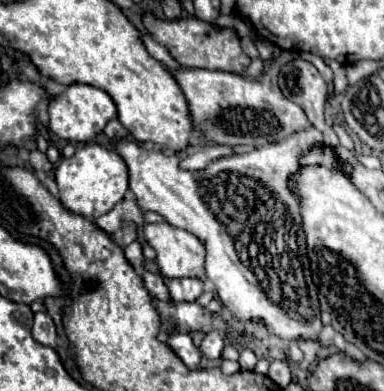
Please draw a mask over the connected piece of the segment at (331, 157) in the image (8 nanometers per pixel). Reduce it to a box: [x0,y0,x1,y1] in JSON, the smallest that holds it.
[299,144,353,176]

